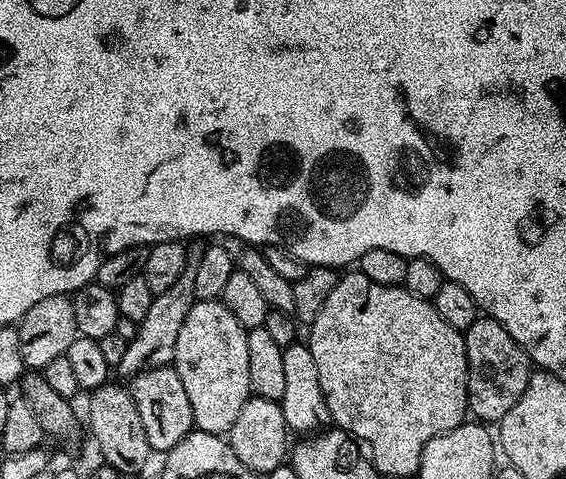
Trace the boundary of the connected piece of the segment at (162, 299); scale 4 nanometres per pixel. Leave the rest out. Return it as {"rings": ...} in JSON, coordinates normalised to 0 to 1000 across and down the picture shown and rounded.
{"rings":[[[330,568],[318,576],[318,585],[311,585],[311,593],[304,593],[304,601],[274,614],[269,643],[261,643],[261,660],[254,660],[254,668],[242,674],[237,704],[223,716],[219,752],[212,752],[205,768],[207,779],[217,781],[217,791],[228,793],[237,783],[265,772],[272,764],[297,764],[306,758],[307,720],[318,701],[318,685],[325,678],[332,651],[345,635],[345,610],[343,574]]]}

